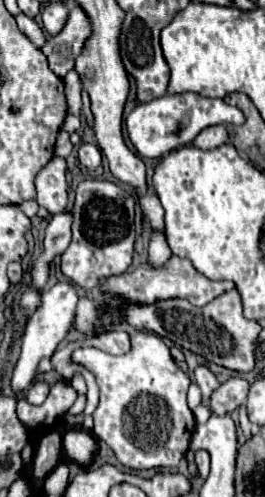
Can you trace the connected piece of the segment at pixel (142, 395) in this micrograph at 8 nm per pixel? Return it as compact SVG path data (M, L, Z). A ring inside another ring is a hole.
M138 331L132 337L132 349L126 355L110 355L94 347L76 349L72 353L72 361L84 365L94 377L100 387L100 405L94 413L94 433L102 439L116 455L116 459L128 469L174 469L180 459L186 455L190 437L194 431L194 415L186 405L186 391L190 385L188 375L176 365L170 355L170 347L150 331Z

